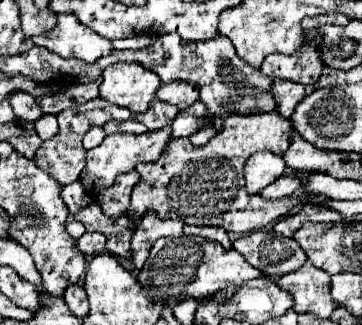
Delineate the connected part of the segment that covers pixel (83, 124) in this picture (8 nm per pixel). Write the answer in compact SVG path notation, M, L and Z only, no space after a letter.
M96 97L96 99L90 99L88 103L82 103L80 107L62 111L62 113L58 115L58 127L60 127L58 133L56 133L52 139L44 141L44 143L38 147L34 161L38 163L38 167L42 167L42 169L48 171L54 179L58 179L60 185L68 185L68 183L76 181L78 175L80 175L80 171L84 169L84 163L86 163L86 159L84 159L84 153L86 153L86 151L84 151L84 147L82 147L82 137L84 137L84 133L86 133L92 125L104 125L104 123L110 121L110 119L126 121L126 119L130 119L130 109L118 107L118 105L114 105L114 103L108 103L108 101L102 99L102 97Z

